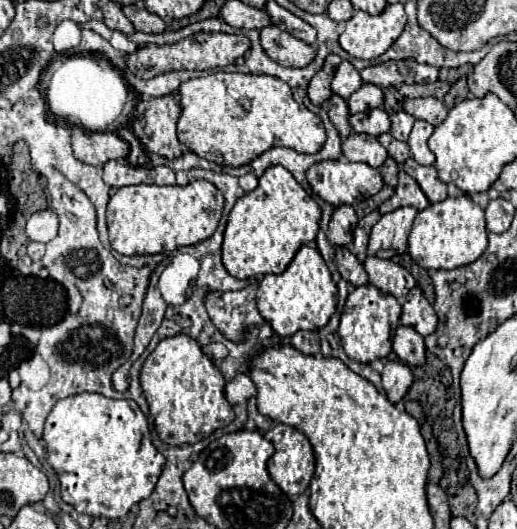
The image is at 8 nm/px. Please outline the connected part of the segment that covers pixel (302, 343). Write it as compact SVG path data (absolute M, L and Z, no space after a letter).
M300 330L296 332L288 344L296 350L300 350L302 354L306 356L316 356L320 354L320 340L318 340L318 332L306 332L306 330Z

